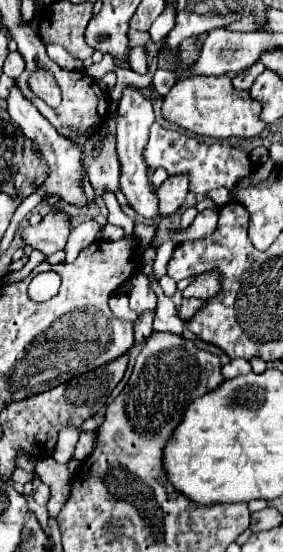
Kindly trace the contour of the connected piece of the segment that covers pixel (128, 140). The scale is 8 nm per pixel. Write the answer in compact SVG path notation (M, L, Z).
M126 87L122 91L120 103L118 103L118 117L116 117L116 139L118 139L118 157L122 165L122 193L126 195L130 207L136 211L138 217L144 219L154 219L158 217L158 199L156 193L150 189L148 183L148 167L142 159L144 145L148 141L148 129L154 123L154 111L152 111L152 101L142 95L136 87Z

